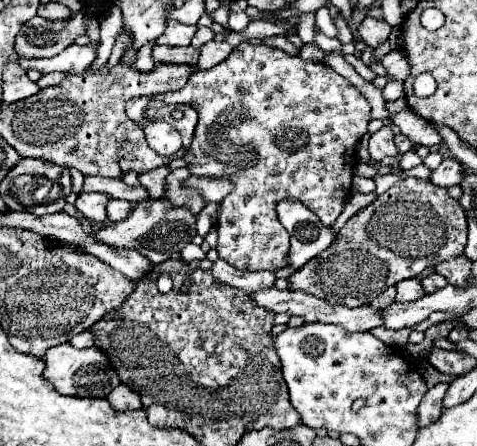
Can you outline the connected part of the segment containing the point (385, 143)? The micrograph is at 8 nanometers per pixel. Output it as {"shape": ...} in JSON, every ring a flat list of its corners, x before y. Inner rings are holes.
{"shape":[[383,127,379,129,377,133,371,135,369,139,369,153,371,153,371,159,375,161,381,161,383,157,391,157,391,155,397,155,397,147,393,143,393,137,395,133,391,131,391,127]]}

